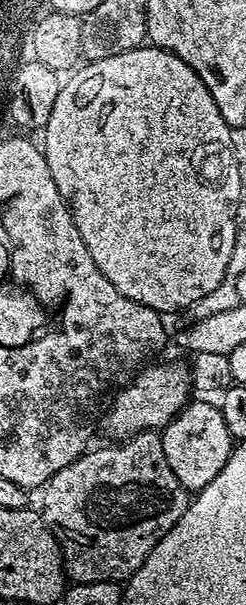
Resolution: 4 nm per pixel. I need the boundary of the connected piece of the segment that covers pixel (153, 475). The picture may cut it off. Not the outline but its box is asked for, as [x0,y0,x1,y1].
[41,430,189,583]

